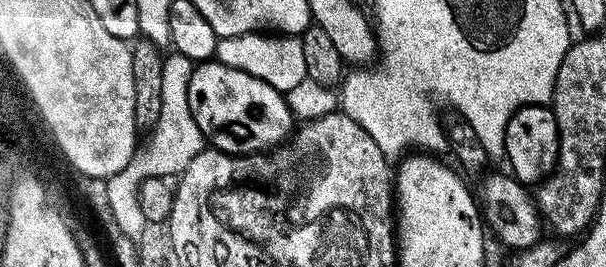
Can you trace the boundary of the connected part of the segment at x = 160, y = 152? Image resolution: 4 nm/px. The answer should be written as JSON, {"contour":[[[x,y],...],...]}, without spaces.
{"contour":[[[171,51],[163,59],[163,86],[161,87],[161,111],[159,121],[148,132],[146,145],[135,151],[134,159],[122,172],[114,175],[114,200],[126,192],[126,184],[134,184],[134,180],[147,180],[153,176],[163,178],[177,177],[196,158],[196,154],[204,151],[204,141],[200,126],[196,126],[196,118],[192,118],[192,110],[188,106],[188,78],[192,67],[191,60]]]}

